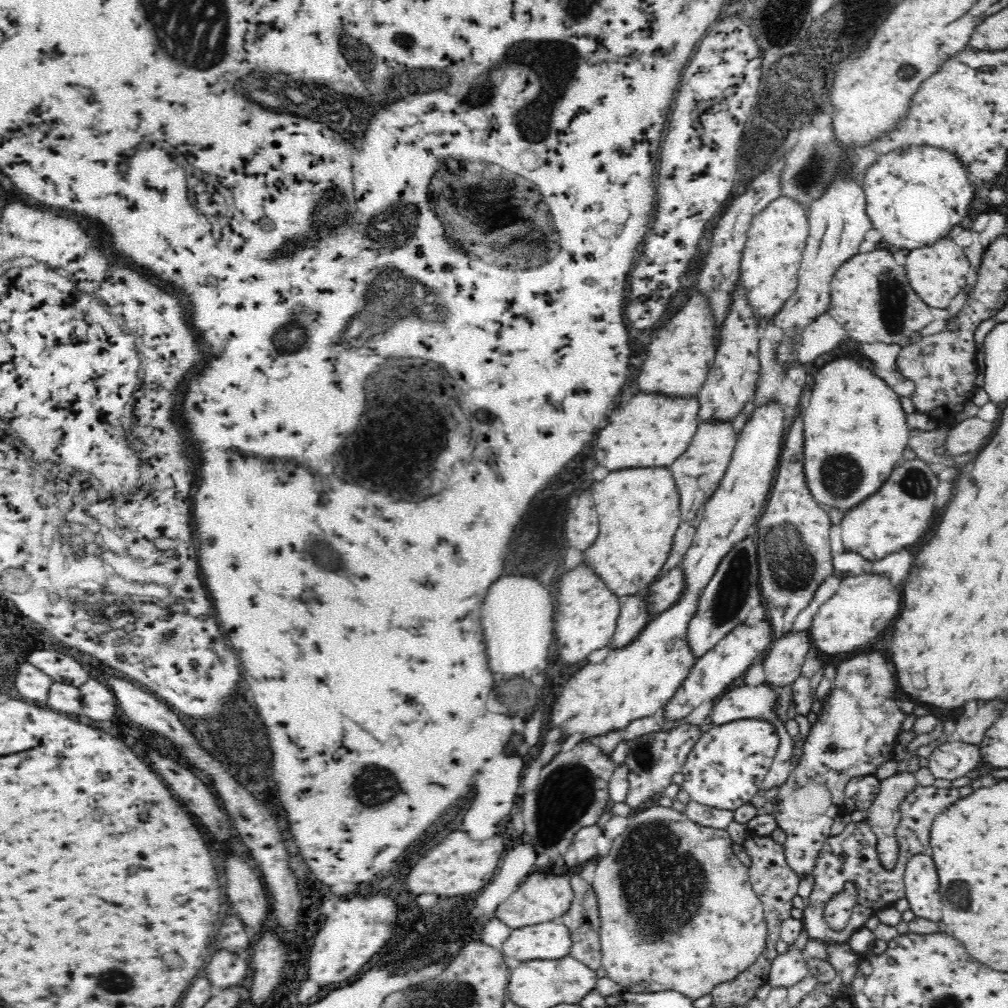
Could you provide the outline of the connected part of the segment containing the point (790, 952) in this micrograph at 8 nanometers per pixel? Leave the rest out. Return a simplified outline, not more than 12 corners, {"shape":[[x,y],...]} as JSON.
{"shape":[[790,945],[772,962],[773,987],[789,987],[810,976],[804,950]]}

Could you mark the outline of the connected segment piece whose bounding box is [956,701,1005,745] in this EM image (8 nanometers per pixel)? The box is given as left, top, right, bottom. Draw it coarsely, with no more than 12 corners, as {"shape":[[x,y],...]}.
{"shape":[[990,701],[972,718],[960,716],[956,732],[966,744],[979,745],[1004,710]]}

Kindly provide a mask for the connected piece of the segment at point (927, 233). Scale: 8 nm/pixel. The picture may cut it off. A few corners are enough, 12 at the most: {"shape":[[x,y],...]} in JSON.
{"shape":[[930,145],[861,177],[873,228],[908,250],[964,220],[974,180]]}

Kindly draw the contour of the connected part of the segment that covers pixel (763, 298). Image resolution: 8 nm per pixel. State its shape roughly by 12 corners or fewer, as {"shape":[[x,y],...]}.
{"shape":[[786,196],[750,223],[739,278],[757,318],[797,287],[807,208]]}

